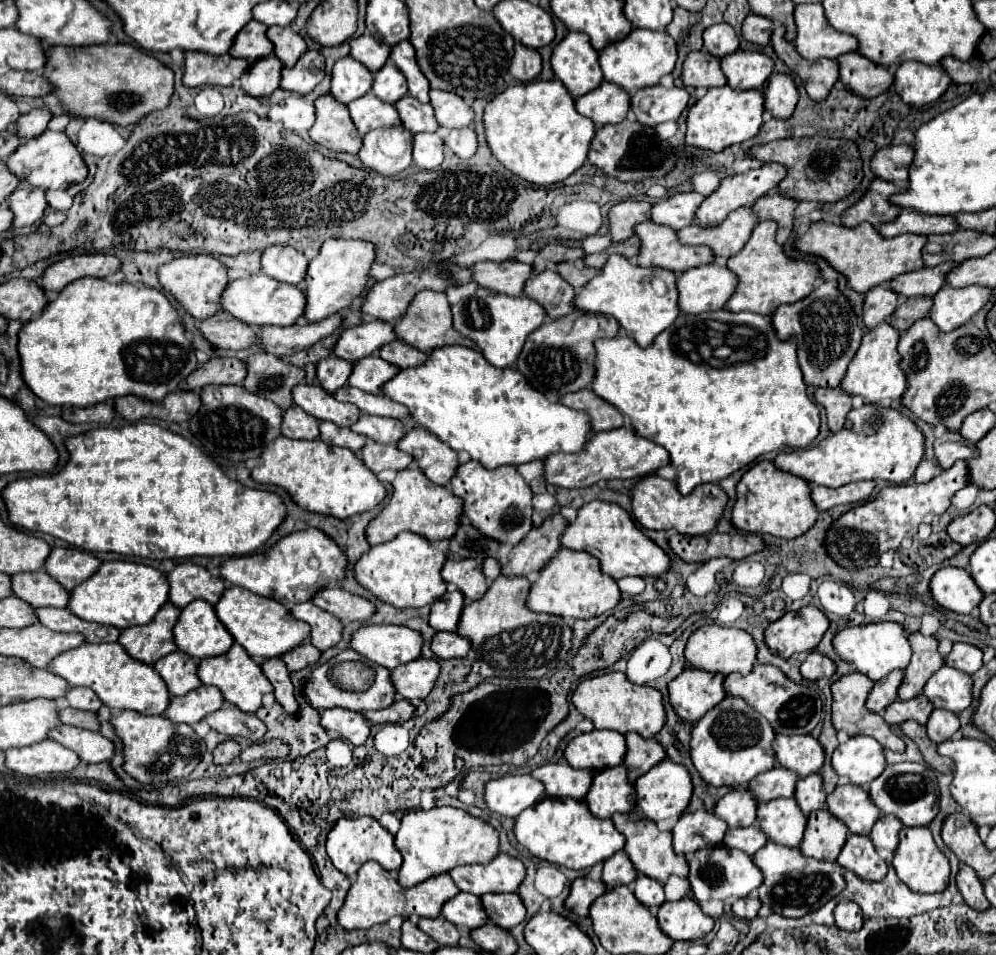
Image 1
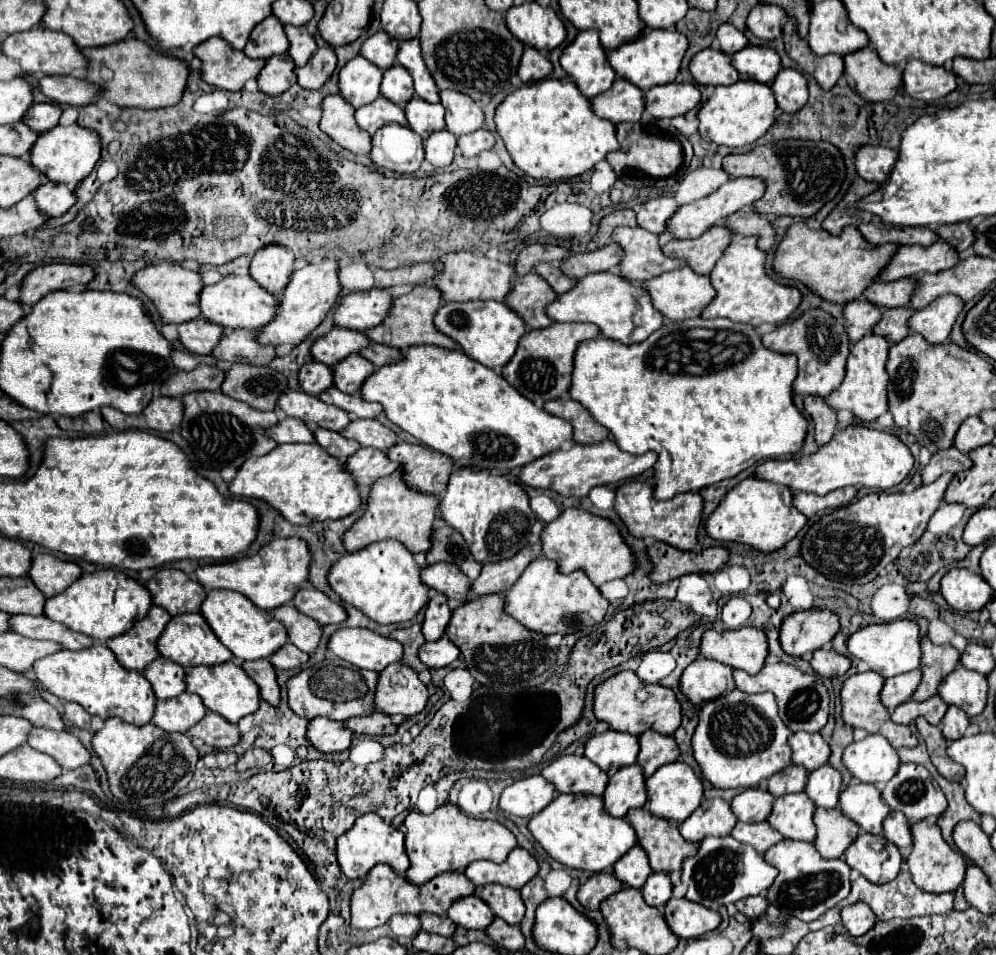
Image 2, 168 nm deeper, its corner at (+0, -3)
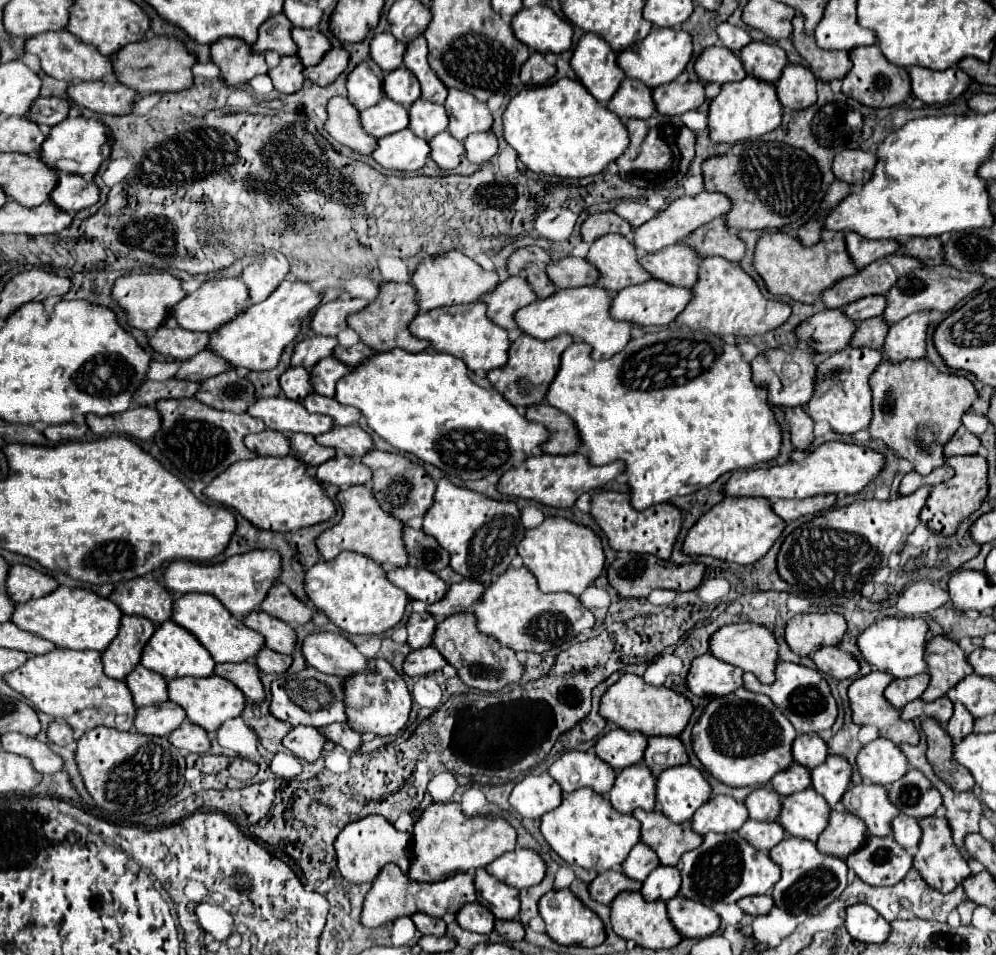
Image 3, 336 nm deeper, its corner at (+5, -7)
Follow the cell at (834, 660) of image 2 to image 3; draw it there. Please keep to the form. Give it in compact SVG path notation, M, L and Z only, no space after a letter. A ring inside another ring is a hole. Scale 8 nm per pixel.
M828 646L828 648L820 648L818 652L814 652L812 656L816 668L822 674L828 674L834 680L844 680L844 678L852 678L860 666L858 660L854 656L850 656L848 652L844 652L838 646Z

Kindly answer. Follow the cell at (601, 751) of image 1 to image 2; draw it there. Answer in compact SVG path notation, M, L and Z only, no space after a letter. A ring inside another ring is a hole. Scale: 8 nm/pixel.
M617 730L595 734L585 744L585 756L603 770L609 770L611 766L613 770L617 770L635 764L637 754L639 754L639 738Z

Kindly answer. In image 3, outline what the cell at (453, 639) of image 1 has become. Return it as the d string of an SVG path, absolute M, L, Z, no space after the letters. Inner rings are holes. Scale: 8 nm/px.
M432 646L412 650L404 660L404 672L408 676L428 676L446 666L446 658Z

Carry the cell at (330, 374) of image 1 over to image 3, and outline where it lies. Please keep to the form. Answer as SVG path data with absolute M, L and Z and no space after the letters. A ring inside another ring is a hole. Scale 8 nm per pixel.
M288 368L282 376L280 376L280 386L282 386L282 392L300 402L304 400L310 392L312 392L312 384L310 384L310 372L306 368Z

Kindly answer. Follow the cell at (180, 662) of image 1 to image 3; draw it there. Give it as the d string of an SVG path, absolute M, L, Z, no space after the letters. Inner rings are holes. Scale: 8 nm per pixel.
M138 664L126 676L126 684L132 690L136 706L154 706L154 704L162 704L164 700L168 700L166 678L142 668L142 664Z

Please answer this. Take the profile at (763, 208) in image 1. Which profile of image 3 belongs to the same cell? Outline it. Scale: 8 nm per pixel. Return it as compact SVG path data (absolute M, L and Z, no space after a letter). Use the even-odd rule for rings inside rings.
M716 218L704 226L700 226L696 232L692 232L686 240L692 248L700 252L702 258L708 256L724 256L726 260L738 262L746 254L746 242L726 228L724 218Z

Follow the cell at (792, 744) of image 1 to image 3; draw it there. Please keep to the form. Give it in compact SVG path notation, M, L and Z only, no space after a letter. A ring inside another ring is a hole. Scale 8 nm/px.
M818 734L796 736L796 740L792 744L792 758L798 764L812 770L818 764L822 764L826 760L826 756L828 756L828 746Z

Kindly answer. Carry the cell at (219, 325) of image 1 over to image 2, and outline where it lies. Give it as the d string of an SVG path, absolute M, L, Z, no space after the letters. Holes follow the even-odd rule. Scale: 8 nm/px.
M195 318L195 320L179 324L177 332L185 350L193 354L211 354L211 348L215 348L215 344L219 342L223 328L203 318Z

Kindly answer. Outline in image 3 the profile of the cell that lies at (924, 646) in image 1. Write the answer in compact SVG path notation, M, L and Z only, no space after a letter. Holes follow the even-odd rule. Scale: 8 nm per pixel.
M936 636L926 642L926 664L928 664L930 684L920 696L926 702L942 698L964 676L972 674L964 650L958 646L958 642L946 636Z

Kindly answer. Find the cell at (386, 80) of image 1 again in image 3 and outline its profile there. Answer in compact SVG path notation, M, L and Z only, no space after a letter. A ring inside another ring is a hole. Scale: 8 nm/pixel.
M400 66L384 76L384 92L390 100L408 108L414 100L420 98L420 84L410 70Z

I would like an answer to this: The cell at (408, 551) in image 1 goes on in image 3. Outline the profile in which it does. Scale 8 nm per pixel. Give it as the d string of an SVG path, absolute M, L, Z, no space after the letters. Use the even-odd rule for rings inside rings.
M342 552L334 560L314 564L306 574L306 592L314 606L346 634L382 634L404 618L410 602L402 588L386 580L382 564L368 556L358 556L358 552Z

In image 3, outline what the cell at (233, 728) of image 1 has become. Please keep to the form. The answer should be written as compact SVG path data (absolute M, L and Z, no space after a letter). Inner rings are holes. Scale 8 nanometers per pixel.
M186 720L178 730L174 730L168 740L180 748L180 750L188 750L188 752L196 752L196 754L206 754L210 750L210 734L202 728L198 728L198 724L190 724L190 720Z

